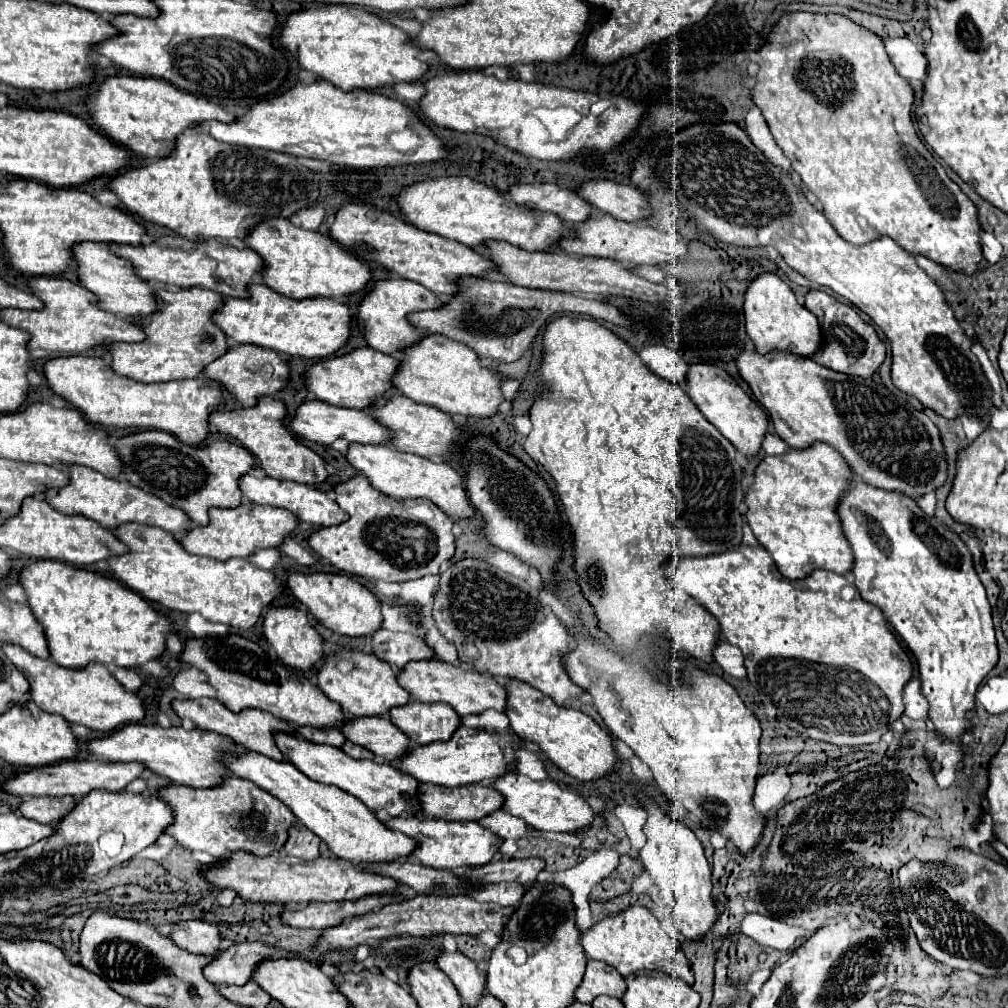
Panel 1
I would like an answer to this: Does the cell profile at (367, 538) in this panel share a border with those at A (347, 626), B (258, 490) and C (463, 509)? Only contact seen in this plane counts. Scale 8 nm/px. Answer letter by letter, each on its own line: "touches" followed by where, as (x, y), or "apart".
A: touches (353, 576)
B: touches (341, 522)
C: touches (383, 492)

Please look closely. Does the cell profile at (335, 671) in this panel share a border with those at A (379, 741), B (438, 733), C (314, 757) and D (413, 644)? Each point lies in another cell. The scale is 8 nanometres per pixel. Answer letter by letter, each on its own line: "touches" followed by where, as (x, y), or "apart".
A: touches (369, 716)
B: touches (397, 707)
C: apart
D: touches (381, 659)

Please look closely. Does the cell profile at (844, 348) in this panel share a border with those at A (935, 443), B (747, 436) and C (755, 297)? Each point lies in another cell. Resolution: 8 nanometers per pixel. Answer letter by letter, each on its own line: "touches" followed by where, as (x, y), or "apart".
A: touches (842, 372)
B: apart
C: touches (819, 325)

